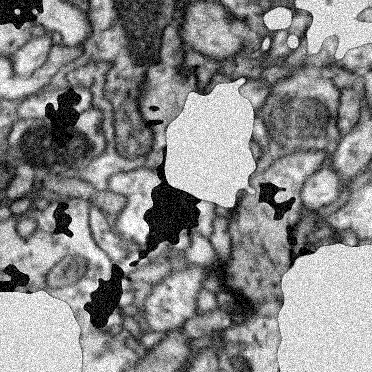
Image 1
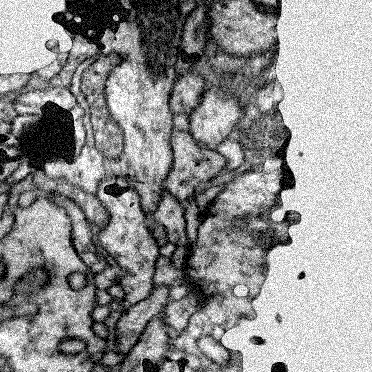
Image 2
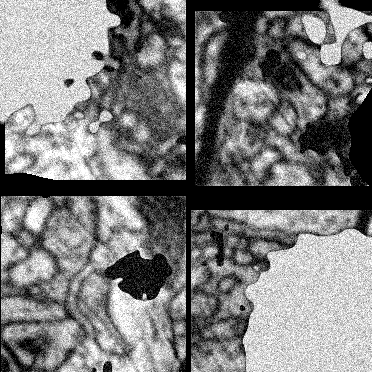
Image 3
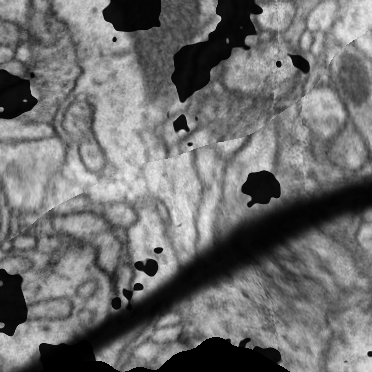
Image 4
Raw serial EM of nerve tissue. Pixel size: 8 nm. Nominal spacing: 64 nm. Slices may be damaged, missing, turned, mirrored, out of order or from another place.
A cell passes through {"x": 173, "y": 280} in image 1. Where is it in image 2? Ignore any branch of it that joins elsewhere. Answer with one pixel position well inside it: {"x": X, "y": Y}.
{"x": 134, "y": 321}

